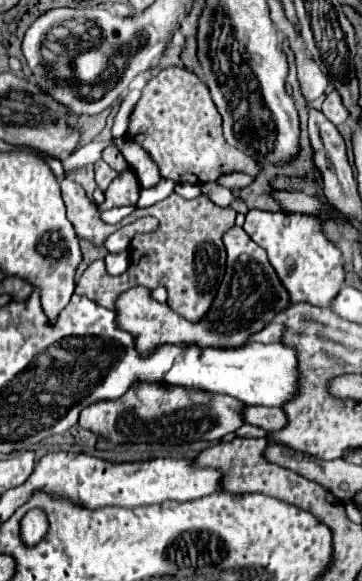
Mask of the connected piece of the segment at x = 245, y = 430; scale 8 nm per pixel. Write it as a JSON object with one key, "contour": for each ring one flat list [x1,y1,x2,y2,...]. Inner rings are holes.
{"contour":[[242,425,238,431,236,431,238,437,266,437,268,433,262,429,262,427,254,427,254,425]]}

